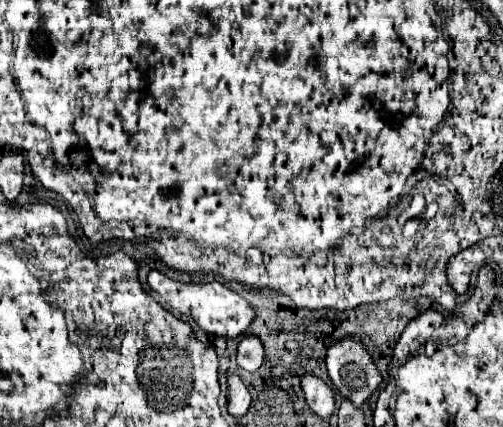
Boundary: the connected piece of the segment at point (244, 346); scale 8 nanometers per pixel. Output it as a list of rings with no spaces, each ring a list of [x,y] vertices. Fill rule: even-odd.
[[[244,336],[238,344],[238,356],[236,362],[246,372],[256,372],[262,366],[264,360],[264,348],[258,336]]]

